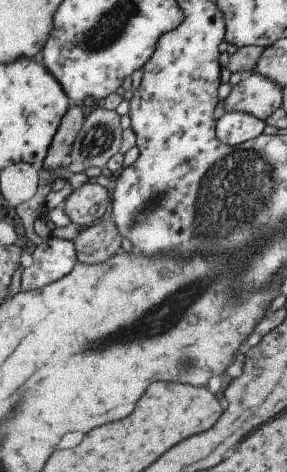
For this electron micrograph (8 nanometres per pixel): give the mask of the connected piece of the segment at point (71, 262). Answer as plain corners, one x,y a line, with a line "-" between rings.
49,236
31,253
33,263
21,273
19,293
41,289
65,277
76,265
76,252
72,241

